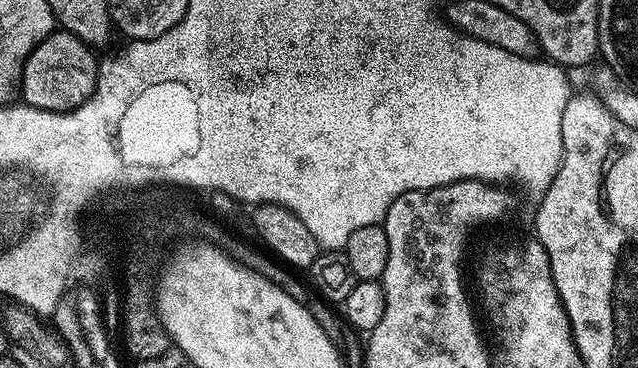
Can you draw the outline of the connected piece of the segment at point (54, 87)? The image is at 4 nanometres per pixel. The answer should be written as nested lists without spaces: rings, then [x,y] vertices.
[[[55,30],[22,65],[20,99],[25,106],[41,111],[71,111],[94,91],[94,79],[98,75],[98,63],[95,52],[81,39],[68,31]]]

